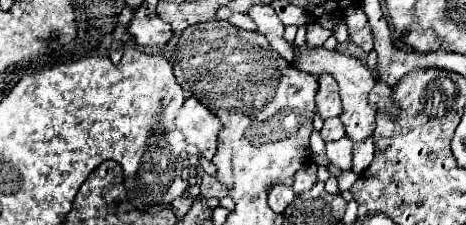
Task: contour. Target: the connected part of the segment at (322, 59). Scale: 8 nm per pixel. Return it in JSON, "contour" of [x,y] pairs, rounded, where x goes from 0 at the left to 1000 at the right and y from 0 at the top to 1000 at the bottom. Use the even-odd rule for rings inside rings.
{"contour":[[[648,209],[648,218],[639,218],[635,298],[644,316],[657,316],[678,342],[687,342],[691,324],[708,324],[725,360],[725,387],[730,387],[730,431],[734,431],[734,467],[738,467],[738,511],[730,529],[742,564],[742,609],[755,618],[760,636],[798,609],[798,591],[807,573],[807,529],[803,529],[807,493],[790,458],[790,413],[803,387],[803,333],[794,333],[785,289],[777,289],[764,253],[751,253],[751,244],[738,244],[725,227],[700,227],[695,209],[678,209],[678,218]]]}

